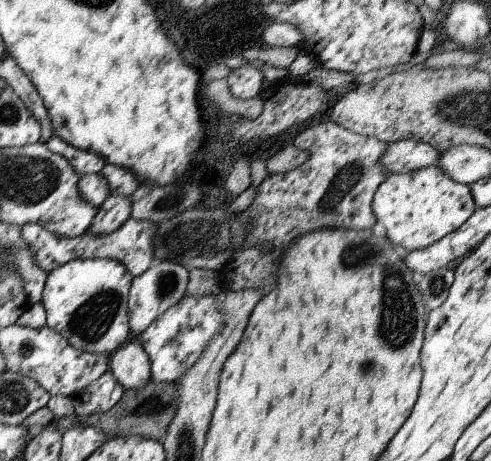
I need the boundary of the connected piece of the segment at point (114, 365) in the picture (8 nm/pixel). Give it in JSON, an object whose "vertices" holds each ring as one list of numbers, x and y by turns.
{"vertices":[[130,338,109,356,109,369,124,390,141,389,151,381,150,359,137,338]]}

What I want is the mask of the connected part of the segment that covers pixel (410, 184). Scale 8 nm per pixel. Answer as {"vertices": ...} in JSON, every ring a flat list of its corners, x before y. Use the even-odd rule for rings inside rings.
{"vertices":[[430,165,402,174,387,175,375,190,372,210,389,241,406,252,420,250,458,230,474,214,471,188,454,182,440,167]]}

